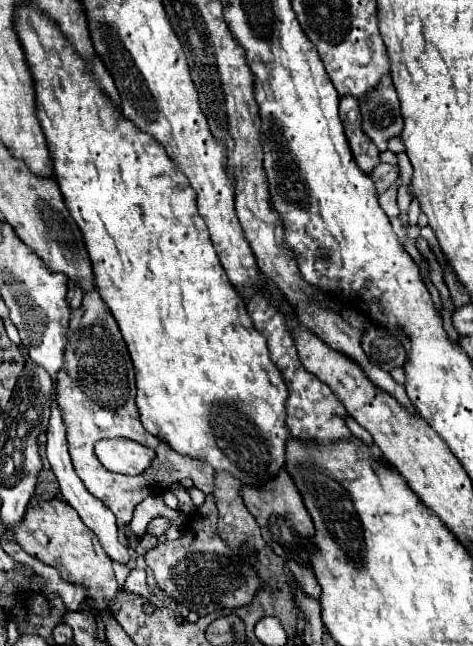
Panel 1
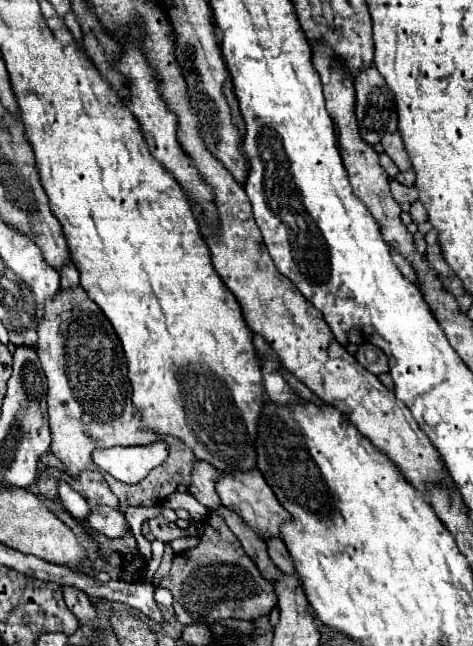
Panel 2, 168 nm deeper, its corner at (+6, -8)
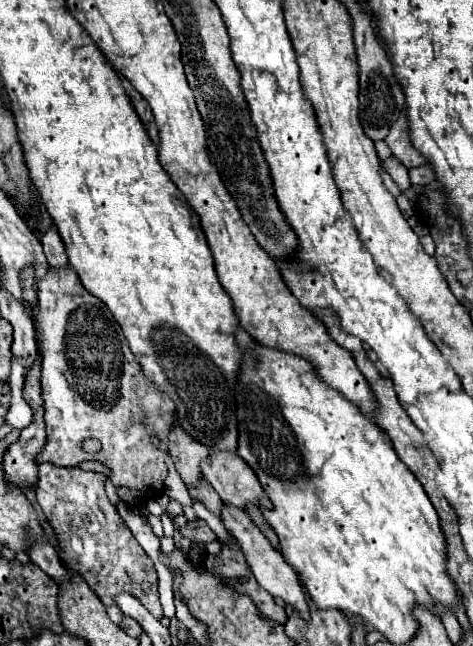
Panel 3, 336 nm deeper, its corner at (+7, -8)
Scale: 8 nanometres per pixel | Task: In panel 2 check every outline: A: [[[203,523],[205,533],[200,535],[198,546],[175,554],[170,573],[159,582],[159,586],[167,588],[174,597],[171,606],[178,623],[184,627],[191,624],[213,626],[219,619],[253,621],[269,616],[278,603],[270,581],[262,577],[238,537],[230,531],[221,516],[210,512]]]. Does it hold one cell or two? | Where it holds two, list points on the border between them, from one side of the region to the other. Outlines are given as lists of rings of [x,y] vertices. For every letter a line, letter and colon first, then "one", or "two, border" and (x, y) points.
A: one

